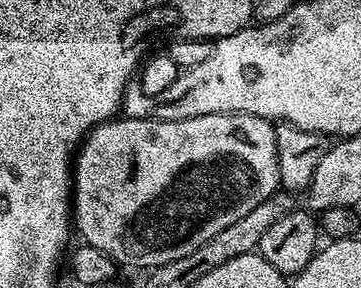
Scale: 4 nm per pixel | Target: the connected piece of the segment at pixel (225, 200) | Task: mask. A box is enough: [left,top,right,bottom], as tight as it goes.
[73,114,280,268]

